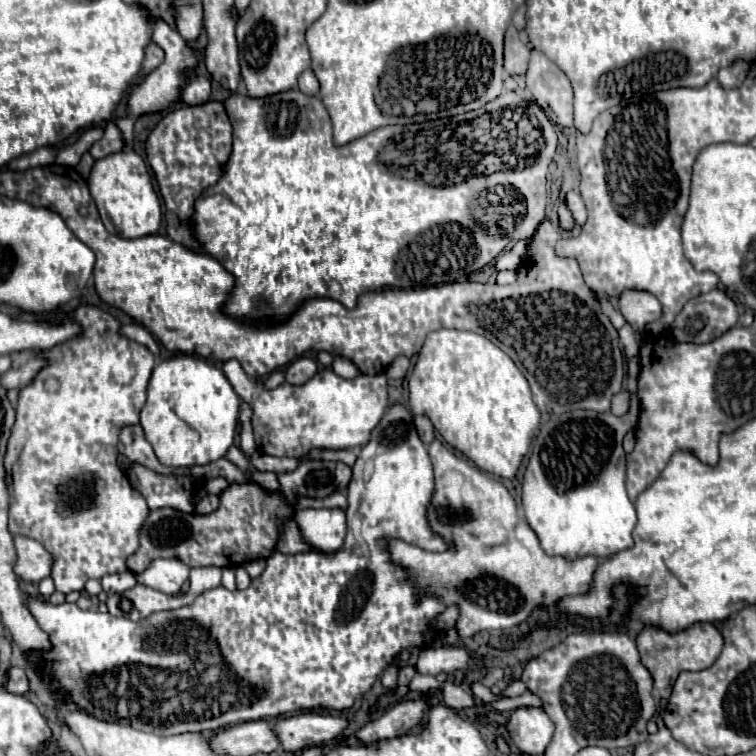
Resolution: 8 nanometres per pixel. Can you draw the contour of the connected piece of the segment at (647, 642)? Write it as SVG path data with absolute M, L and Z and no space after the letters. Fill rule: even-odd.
M698 622L698 624L692 624L690 628L678 632L678 634L668 634L660 628L644 628L638 634L636 644L638 644L642 664L650 670L650 674L654 678L654 692L652 692L654 698L656 700L662 700L662 698L668 700L670 692L672 692L672 684L680 672L706 670L716 662L716 658L722 652L724 638L714 624Z

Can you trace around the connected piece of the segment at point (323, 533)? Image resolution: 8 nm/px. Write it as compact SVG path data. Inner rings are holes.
M306 508L296 510L294 518L302 530L302 536L306 542L314 544L320 552L336 552L344 544L346 536L346 512L342 508Z

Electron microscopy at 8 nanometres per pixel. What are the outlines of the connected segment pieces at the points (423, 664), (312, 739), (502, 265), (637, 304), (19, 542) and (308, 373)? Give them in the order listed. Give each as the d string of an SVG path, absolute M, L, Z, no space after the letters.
M442 646L442 648L424 648L416 662L418 674L438 672L454 672L458 668L466 668L470 660L470 652L464 646Z
M302 712L278 720L274 728L278 728L278 736L282 736L282 748L286 752L300 752L304 748L334 740L338 734L344 732L346 726L348 720L344 716Z
M508 250L504 252L498 262L496 262L496 270L516 270L520 264L520 250Z
M624 290L618 300L618 310L634 330L644 330L646 324L662 314L660 302L650 292L640 290Z
M26 536L14 538L16 552L18 552L18 576L26 582L40 582L42 578L48 578L52 572L52 554L36 540Z
M298 358L298 360L294 360L294 362L286 368L284 378L286 378L288 384L302 386L302 384L306 384L306 382L316 374L316 370L318 370L316 362L312 362L310 358Z

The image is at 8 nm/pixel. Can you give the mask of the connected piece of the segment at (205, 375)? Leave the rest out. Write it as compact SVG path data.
M174 356L170 360L162 360L154 366L152 378L148 382L148 398L140 412L140 426L144 428L146 440L154 448L156 458L164 466L204 466L226 456L228 448L234 444L232 430L236 432L238 424L240 398L232 390L224 372L198 356Z

